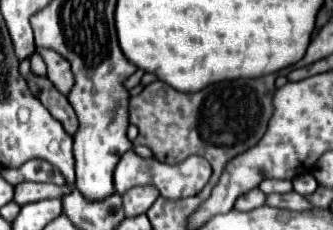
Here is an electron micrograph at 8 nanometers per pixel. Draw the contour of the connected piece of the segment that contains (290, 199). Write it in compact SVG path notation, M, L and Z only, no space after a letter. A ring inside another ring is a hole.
M287 192L287 194L271 194L267 196L267 206L273 206L273 208L289 208L289 210L295 210L295 212L307 212L307 210L315 210L315 206L303 198L301 194L297 192Z

